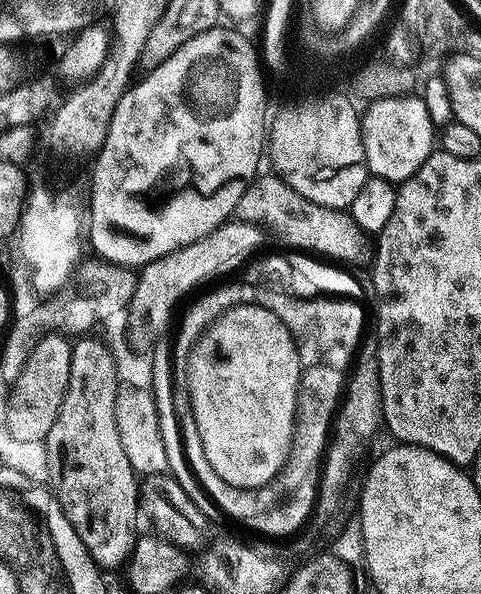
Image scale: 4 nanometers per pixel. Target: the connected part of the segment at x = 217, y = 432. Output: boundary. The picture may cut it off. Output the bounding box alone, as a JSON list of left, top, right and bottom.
[187,305,301,491]

